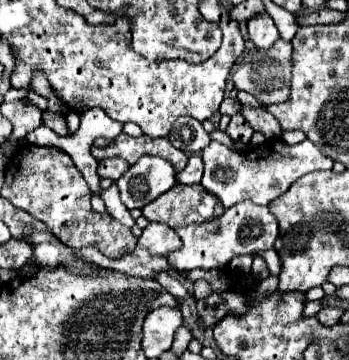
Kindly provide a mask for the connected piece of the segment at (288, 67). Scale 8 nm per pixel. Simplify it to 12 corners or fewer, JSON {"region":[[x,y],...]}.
{"region":[[292,44],[258,49],[232,75],[264,107],[290,95]]}

